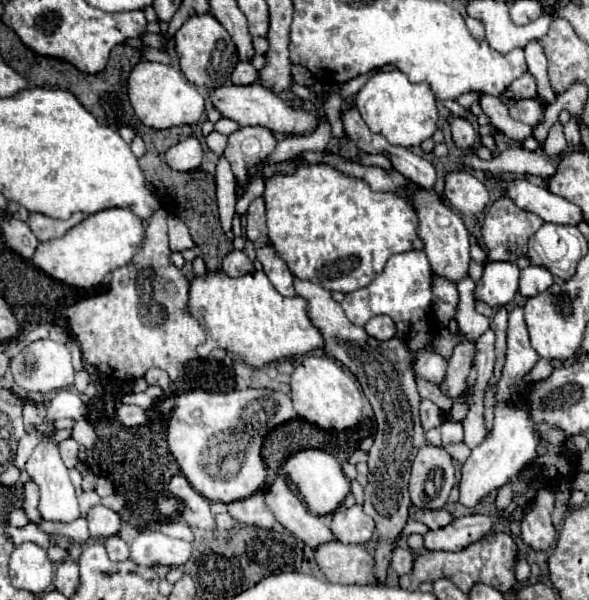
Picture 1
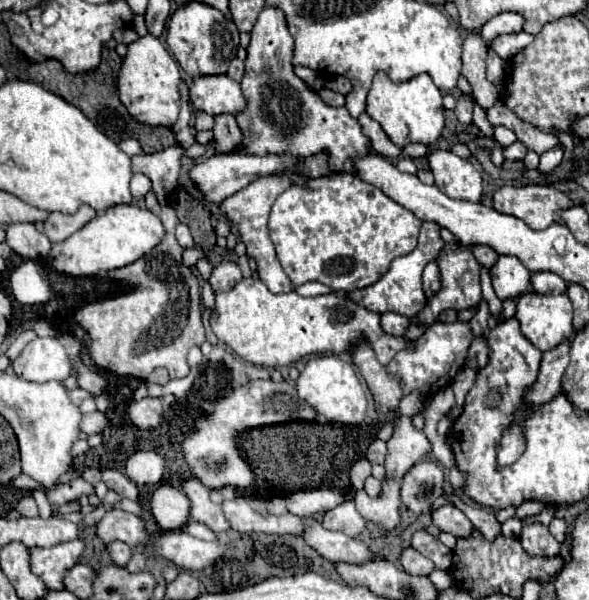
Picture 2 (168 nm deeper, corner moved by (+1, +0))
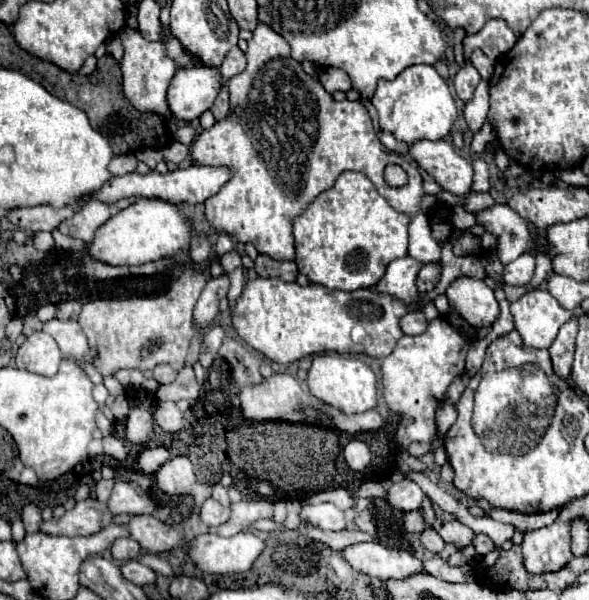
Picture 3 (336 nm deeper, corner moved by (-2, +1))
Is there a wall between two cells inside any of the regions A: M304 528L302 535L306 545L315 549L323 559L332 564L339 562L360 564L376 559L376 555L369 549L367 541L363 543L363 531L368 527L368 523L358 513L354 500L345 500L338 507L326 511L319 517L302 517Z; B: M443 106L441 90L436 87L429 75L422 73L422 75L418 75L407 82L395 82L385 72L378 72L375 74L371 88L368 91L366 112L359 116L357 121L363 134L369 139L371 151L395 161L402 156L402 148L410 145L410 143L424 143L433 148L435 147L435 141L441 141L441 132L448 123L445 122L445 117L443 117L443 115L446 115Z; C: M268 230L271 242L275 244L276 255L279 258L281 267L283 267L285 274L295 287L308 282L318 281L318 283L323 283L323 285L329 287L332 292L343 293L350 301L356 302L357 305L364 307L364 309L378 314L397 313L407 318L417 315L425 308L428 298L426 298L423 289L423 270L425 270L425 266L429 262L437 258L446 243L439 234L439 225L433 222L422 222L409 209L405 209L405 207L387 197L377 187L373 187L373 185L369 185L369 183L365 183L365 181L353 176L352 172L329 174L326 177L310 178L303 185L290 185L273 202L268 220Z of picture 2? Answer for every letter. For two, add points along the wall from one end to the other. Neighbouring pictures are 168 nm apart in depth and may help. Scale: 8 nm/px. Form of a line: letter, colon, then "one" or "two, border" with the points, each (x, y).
A: two, border (320, 518), (321, 523), (326, 528), (338, 530), (351, 537), (360, 538)
B: two, border (365, 113), (380, 126), (395, 144), (402, 147)
C: two, border (422, 222), (416, 244), (409, 252), (397, 256), (376, 281), (344, 294)

